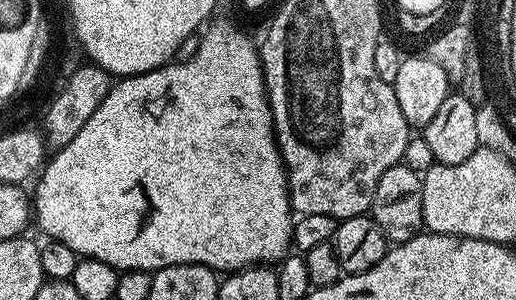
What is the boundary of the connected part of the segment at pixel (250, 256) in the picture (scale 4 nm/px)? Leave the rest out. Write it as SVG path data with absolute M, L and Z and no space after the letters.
M235 23L215 29L211 37L198 38L199 50L188 61L176 60L148 73L116 80L108 88L101 107L97 107L93 115L89 115L89 123L85 123L85 127L81 127L81 131L73 135L70 143L54 154L55 158L52 161L50 158L46 162L42 170L43 178L35 189L35 197L33 193L37 225L39 221L40 227L47 232L46 236L50 240L65 243L65 247L73 247L73 251L79 254L80 258L101 259L101 263L109 263L120 271L154 271L174 265L203 265L220 274L231 275L252 267L267 267L271 265L270 261L279 263L288 256L287 248L291 249L293 245L293 210L291 201L285 199L283 173L279 173L275 145L271 145L271 121L267 121L265 103L268 92L260 61L260 50L256 42L251 42L252 38L246 32L239 37L242 31L244 30Z

